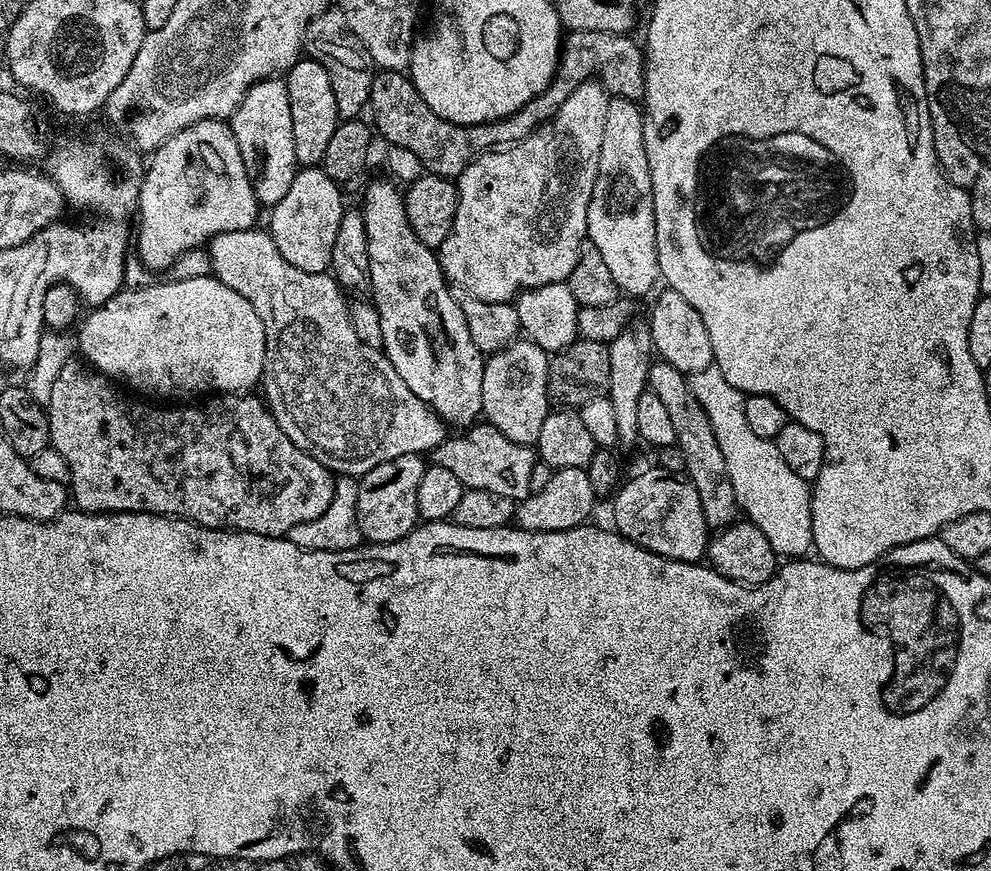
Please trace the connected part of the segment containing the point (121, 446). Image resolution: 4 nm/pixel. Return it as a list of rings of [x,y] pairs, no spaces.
[[[65,359],[62,370],[54,378],[54,390],[50,390],[50,402],[46,406],[48,425],[50,426],[50,444],[66,460],[72,475],[70,496],[75,507],[86,512],[149,512],[155,516],[170,516],[178,520],[189,520],[191,524],[200,524],[204,528],[218,528],[226,532],[249,532],[263,536],[287,537],[290,530],[299,524],[306,524],[326,514],[334,494],[337,481],[334,474],[322,462],[306,454],[278,426],[272,416],[272,409],[256,394],[220,394],[209,404],[201,408],[155,408],[152,404],[143,404],[140,400],[131,400],[119,392],[121,389],[103,372],[79,359]]]

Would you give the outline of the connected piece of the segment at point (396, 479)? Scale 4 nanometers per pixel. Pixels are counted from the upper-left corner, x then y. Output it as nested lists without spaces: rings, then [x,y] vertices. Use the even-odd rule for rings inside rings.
[[[423,455],[399,456],[390,462],[374,466],[365,476],[359,477],[356,490],[356,517],[361,537],[368,544],[389,544],[398,542],[417,527],[418,482],[426,467]]]

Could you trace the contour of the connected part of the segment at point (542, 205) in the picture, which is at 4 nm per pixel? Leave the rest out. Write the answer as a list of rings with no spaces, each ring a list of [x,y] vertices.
[[[595,79],[586,80],[556,112],[553,120],[546,121],[543,126],[536,129],[518,144],[501,147],[499,150],[489,150],[483,156],[476,157],[472,163],[466,166],[466,170],[455,181],[456,186],[456,213],[454,214],[454,226],[450,226],[450,234],[446,234],[446,242],[438,249],[440,268],[444,271],[445,280],[451,282],[457,289],[463,290],[467,295],[494,302],[506,304],[515,301],[516,297],[525,288],[537,288],[547,284],[562,284],[567,281],[569,274],[574,270],[574,262],[578,262],[580,248],[588,235],[588,223],[586,214],[590,206],[590,198],[594,190],[594,182],[598,178],[598,154],[602,154],[602,130],[606,130],[606,106],[610,99],[610,93],[603,83]]]

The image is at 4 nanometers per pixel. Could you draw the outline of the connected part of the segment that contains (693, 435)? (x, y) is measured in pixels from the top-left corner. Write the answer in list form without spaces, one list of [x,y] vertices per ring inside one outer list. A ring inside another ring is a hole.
[[[657,359],[648,371],[648,388],[658,394],[670,413],[676,435],[676,444],[685,454],[683,471],[692,481],[692,491],[698,494],[698,502],[702,502],[702,516],[706,518],[709,529],[719,530],[728,524],[735,524],[741,515],[738,498],[734,498],[734,486],[730,482],[730,474],[726,472],[726,458],[718,446],[718,438],[714,436],[714,426],[702,410],[702,402],[694,396],[689,377],[679,372],[667,362]]]

